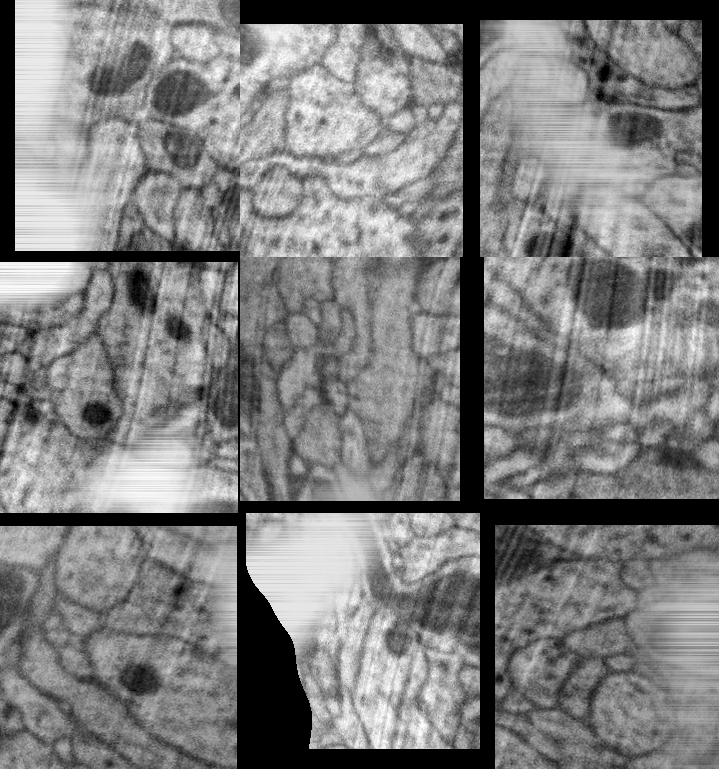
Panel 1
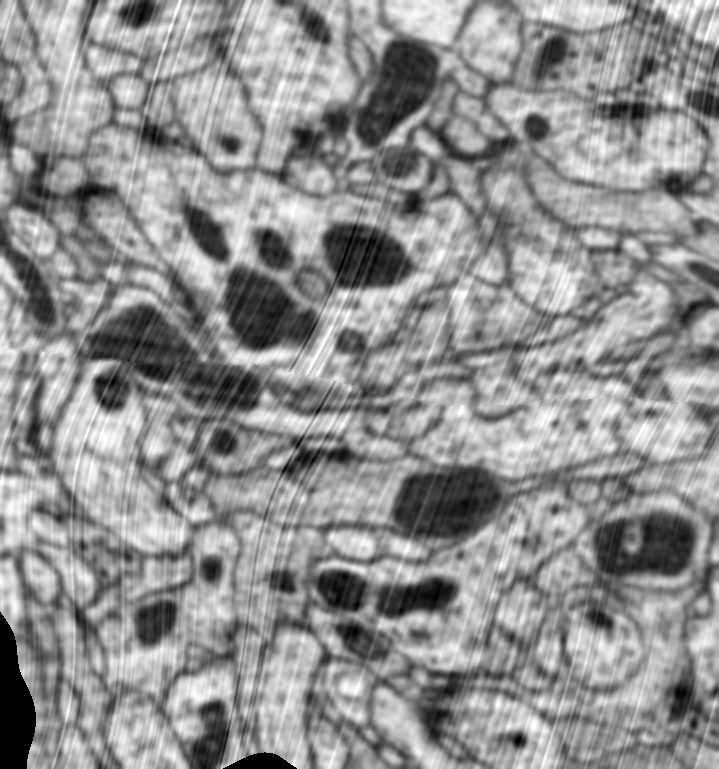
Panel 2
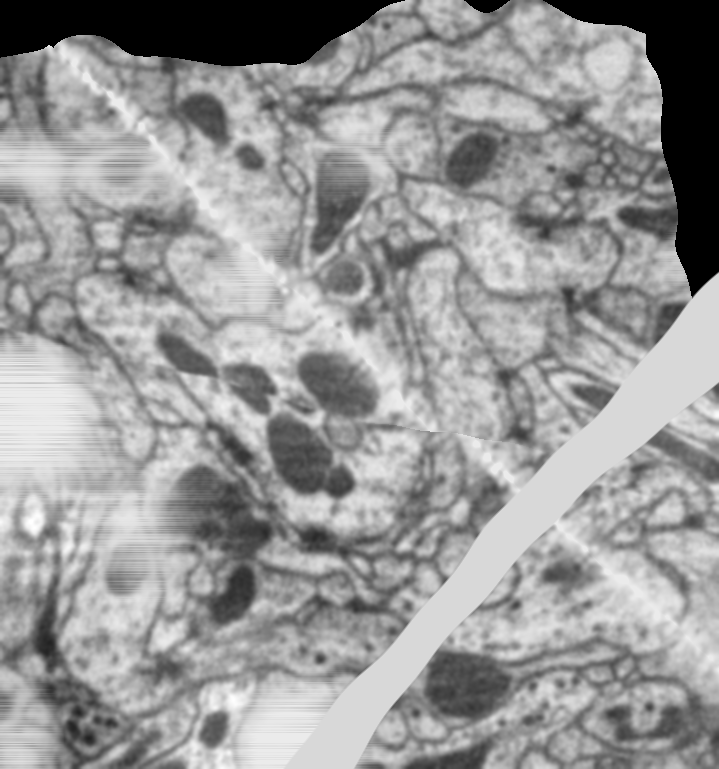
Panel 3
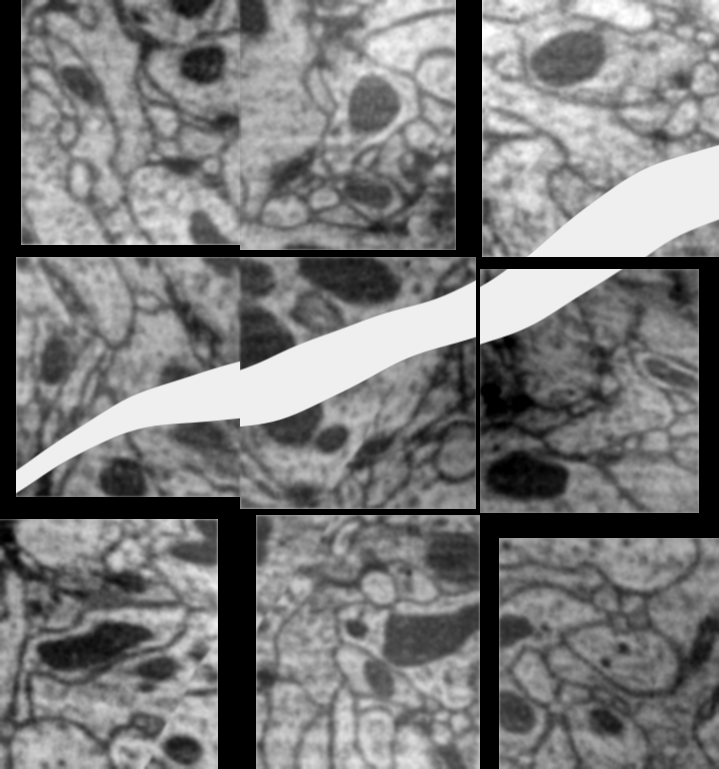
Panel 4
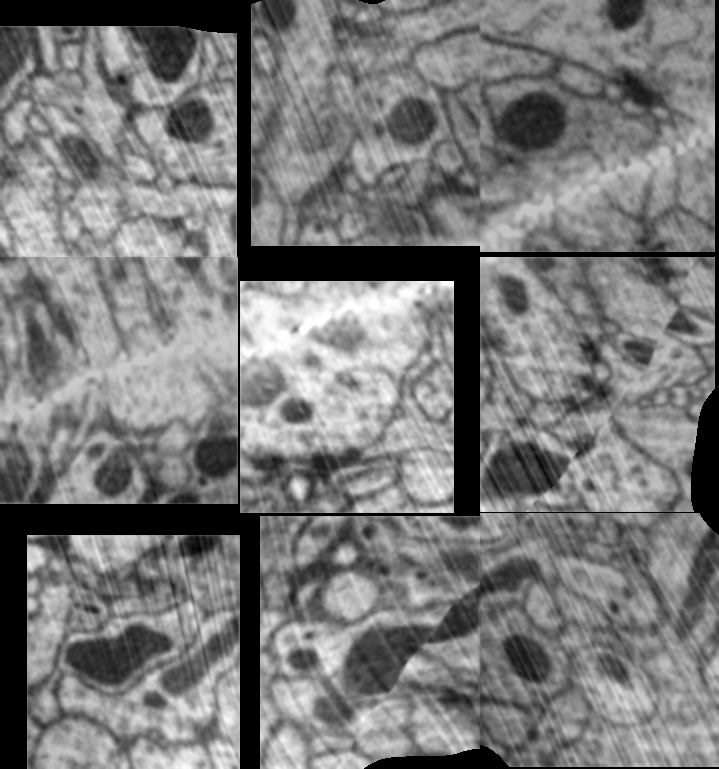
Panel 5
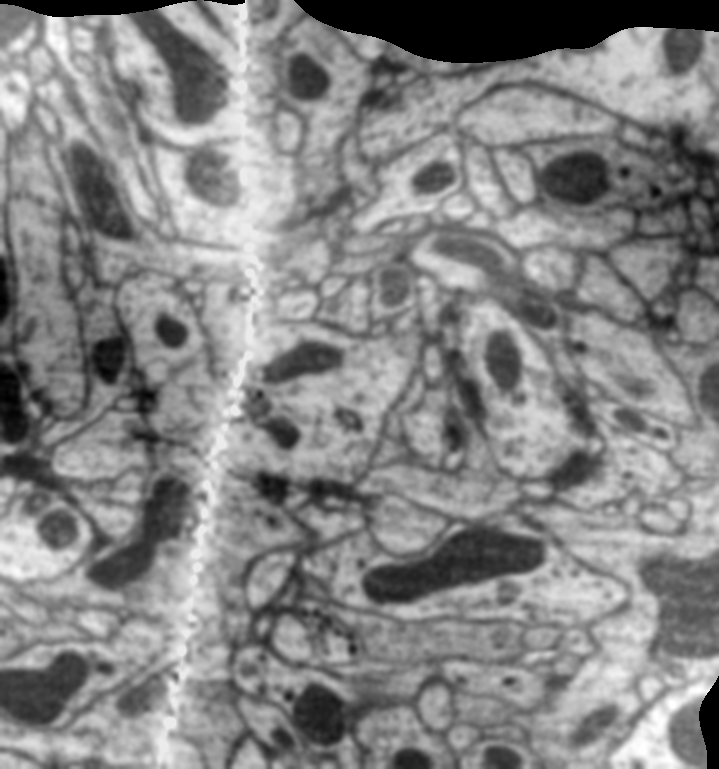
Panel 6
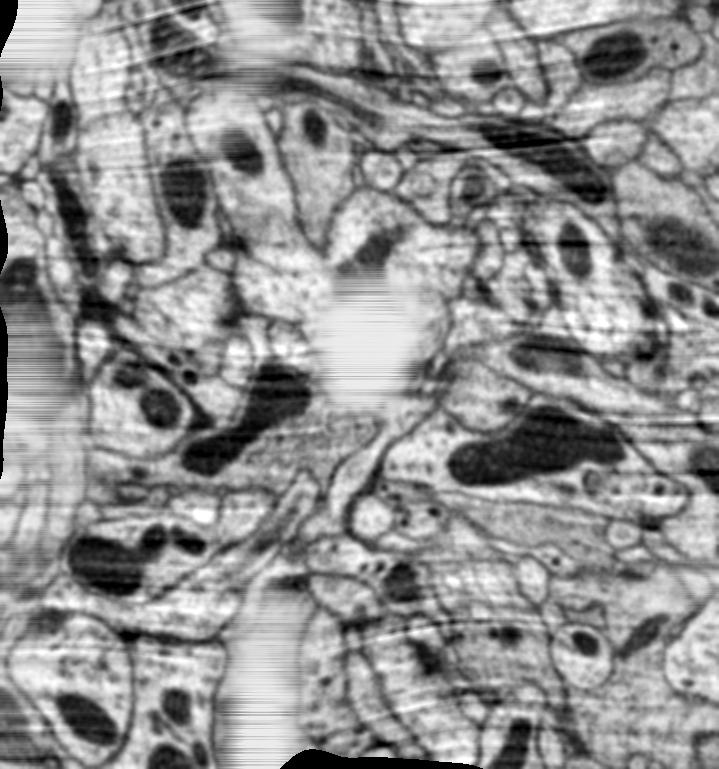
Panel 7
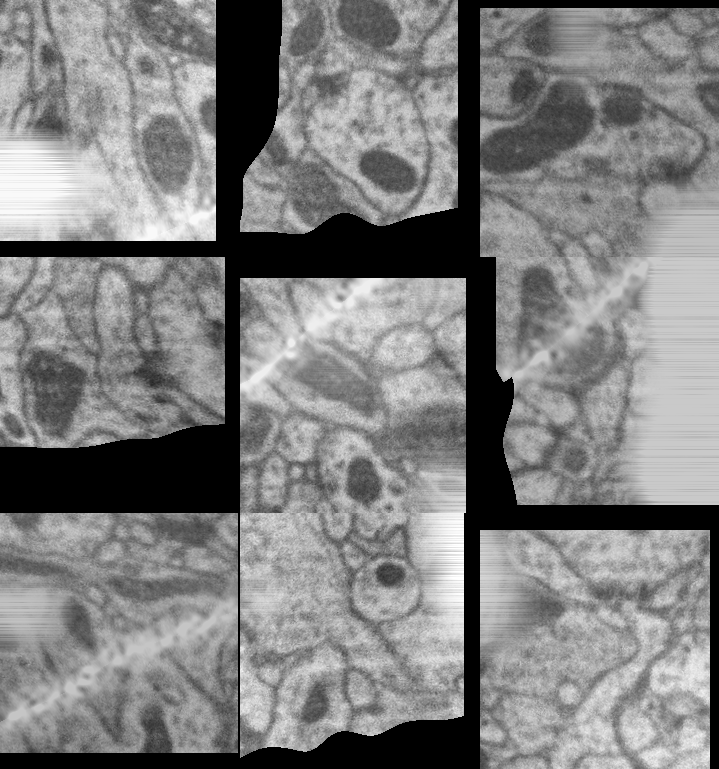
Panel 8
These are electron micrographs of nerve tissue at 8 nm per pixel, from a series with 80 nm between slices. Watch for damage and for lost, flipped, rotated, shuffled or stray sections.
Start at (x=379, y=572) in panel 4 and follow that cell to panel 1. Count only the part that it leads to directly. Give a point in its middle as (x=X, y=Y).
(x=195, y=42)

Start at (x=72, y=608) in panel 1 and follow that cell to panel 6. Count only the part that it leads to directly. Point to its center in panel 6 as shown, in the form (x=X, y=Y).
(x=419, y=179)

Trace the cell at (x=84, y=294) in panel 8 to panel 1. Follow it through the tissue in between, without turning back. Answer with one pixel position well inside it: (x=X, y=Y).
(x=115, y=51)

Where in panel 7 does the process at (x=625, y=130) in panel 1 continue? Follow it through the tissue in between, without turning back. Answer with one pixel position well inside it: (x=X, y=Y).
(x=194, y=610)

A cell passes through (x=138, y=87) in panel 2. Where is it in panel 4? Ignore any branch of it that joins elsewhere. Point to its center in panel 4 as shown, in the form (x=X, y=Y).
(x=165, y=119)

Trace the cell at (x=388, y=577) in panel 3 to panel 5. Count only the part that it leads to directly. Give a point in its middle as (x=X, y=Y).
(x=233, y=497)

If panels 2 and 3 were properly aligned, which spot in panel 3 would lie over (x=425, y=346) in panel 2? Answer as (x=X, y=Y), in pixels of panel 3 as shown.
(x=441, y=498)

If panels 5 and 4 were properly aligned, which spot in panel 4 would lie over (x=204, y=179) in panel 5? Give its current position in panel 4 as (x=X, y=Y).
(x=224, y=123)

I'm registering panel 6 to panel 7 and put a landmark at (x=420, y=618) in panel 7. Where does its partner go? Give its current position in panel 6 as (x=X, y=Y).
(x=330, y=750)

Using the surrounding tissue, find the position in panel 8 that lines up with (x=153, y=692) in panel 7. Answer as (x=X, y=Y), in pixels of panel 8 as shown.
(x=443, y=129)

